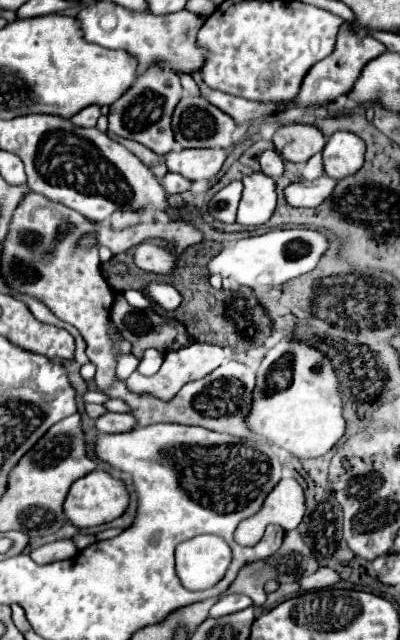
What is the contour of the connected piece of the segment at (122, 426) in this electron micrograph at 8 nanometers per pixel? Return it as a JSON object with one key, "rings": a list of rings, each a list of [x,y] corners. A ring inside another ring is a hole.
{"rings":[[[104,413],[96,419],[96,429],[100,433],[126,433],[134,429],[136,419],[130,413]]]}

